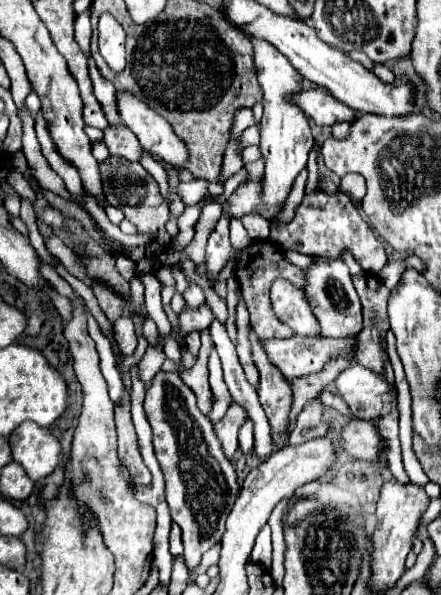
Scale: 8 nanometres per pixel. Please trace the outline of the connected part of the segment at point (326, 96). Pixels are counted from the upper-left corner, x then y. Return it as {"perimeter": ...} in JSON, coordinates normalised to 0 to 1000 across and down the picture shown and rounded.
{"perimeter":[[[685,148],[653,165],[658,175],[676,178],[721,212],[753,212],[757,205],[803,205],[803,188],[785,175],[766,171],[739,148]]]}

